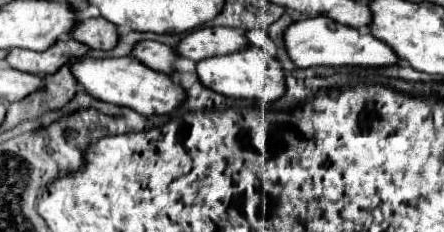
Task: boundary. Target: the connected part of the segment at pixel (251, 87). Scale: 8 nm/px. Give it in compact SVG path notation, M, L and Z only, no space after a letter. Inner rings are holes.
M246 46L230 54L220 54L196 62L196 74L210 90L232 98L258 98L264 104L272 104L284 94L284 72L276 58L268 56L258 46Z

